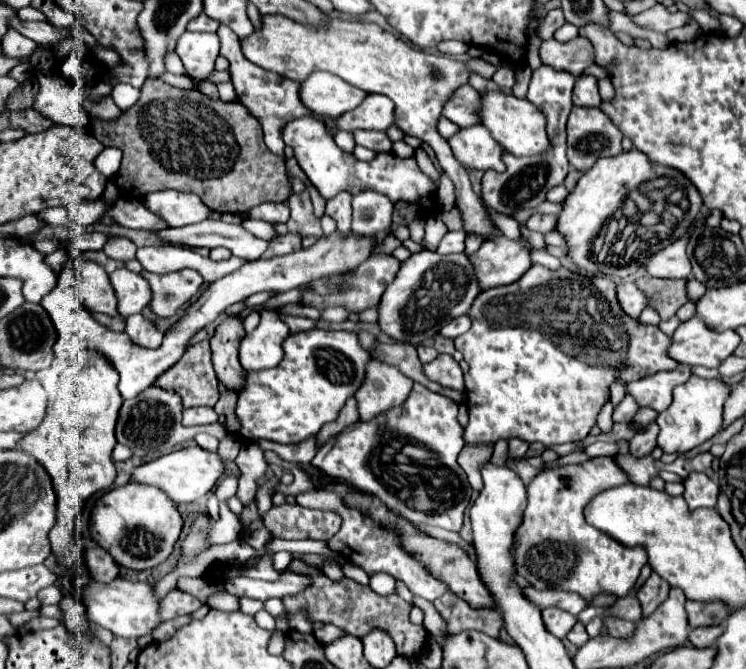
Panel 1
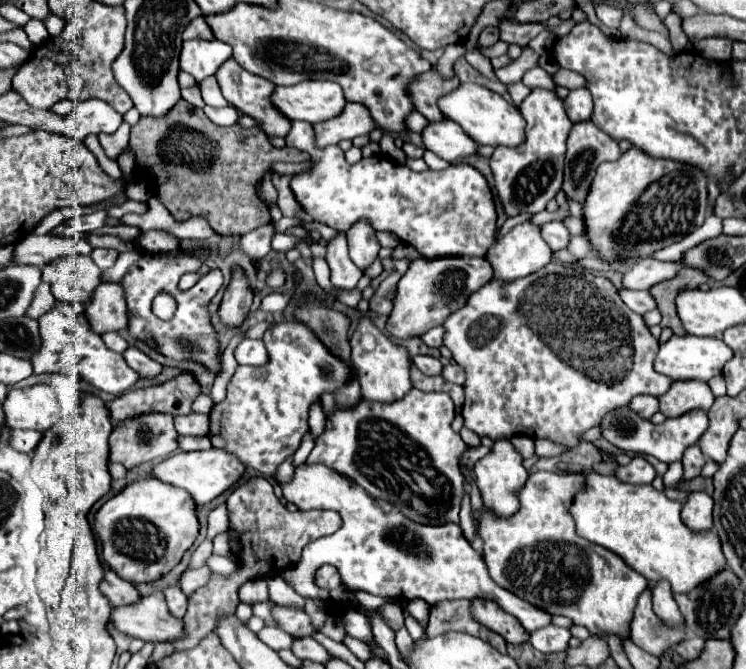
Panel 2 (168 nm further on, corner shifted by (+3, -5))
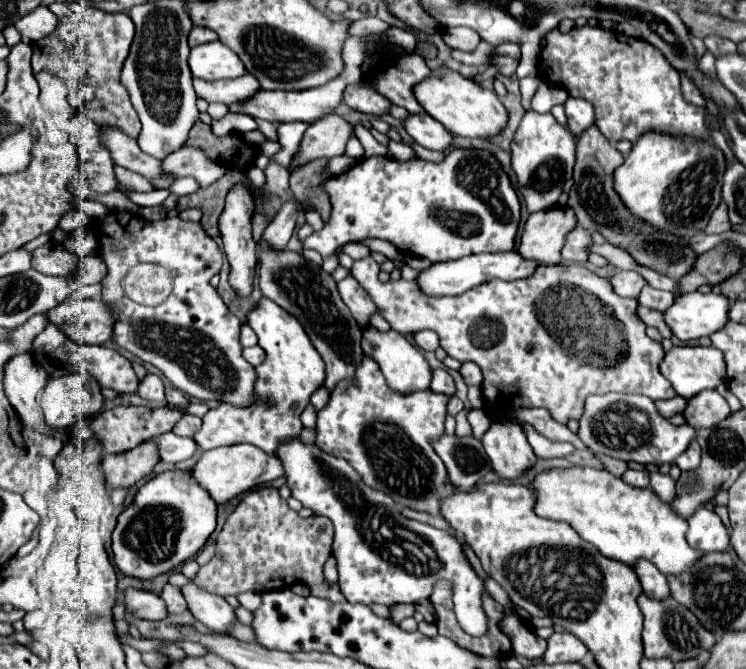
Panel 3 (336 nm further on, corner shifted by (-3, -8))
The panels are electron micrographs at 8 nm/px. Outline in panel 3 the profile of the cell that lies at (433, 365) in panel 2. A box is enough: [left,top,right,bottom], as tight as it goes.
[430,369,456,395]

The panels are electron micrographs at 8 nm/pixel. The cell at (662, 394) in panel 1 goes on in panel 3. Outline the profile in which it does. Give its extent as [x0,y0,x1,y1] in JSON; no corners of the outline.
[682,391,730,429]

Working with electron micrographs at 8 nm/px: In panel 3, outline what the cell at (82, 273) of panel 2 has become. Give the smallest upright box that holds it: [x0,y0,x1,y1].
[32,241,80,279]

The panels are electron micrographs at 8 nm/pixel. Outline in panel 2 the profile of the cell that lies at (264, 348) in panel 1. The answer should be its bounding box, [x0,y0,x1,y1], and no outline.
[234,340,268,366]

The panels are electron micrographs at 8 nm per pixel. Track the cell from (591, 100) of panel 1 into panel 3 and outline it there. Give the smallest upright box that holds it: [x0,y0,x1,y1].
[564,97,594,135]

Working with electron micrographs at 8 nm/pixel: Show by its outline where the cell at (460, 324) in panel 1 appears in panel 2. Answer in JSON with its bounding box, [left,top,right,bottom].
[422,326,444,348]

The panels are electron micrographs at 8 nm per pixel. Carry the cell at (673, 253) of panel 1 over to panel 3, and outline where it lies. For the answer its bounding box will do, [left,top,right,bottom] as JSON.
[612,271,648,297]

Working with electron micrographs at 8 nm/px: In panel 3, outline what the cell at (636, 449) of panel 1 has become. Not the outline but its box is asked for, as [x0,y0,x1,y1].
[622,469,650,487]

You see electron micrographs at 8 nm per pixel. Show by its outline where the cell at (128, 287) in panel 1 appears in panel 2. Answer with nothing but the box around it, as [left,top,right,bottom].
[82,284,126,334]

